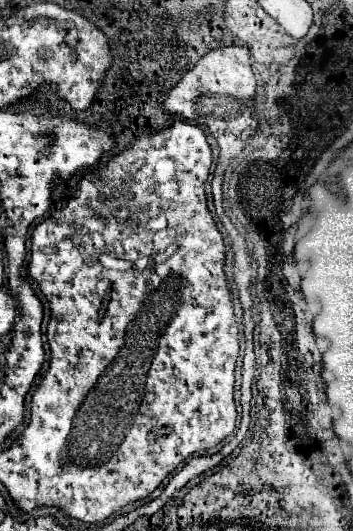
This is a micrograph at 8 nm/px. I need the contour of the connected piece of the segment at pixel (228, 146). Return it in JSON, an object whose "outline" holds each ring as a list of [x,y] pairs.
{"outline":[[[226,46],[226,48],[216,48],[212,52],[208,52],[204,58],[200,58],[200,62],[188,70],[182,80],[170,88],[170,92],[166,94],[166,100],[162,102],[164,112],[170,116],[182,114],[184,120],[190,120],[196,126],[204,126],[210,130],[210,134],[214,136],[214,140],[218,142],[220,148],[220,156],[218,156],[218,166],[216,172],[212,176],[212,196],[214,196],[214,206],[216,206],[216,214],[220,218],[220,222],[226,228],[226,234],[232,242],[232,250],[234,250],[234,282],[238,288],[238,296],[244,308],[244,336],[246,336],[246,350],[244,350],[244,360],[242,360],[242,386],[240,386],[240,404],[242,404],[242,424],[240,424],[240,432],[236,435],[236,440],[242,438],[242,432],[246,432],[248,428],[248,412],[250,412],[250,398],[252,398],[252,374],[254,374],[254,346],[252,346],[252,316],[250,316],[250,308],[252,308],[252,300],[250,300],[250,256],[246,250],[246,242],[244,238],[238,234],[238,230],[234,228],[234,224],[230,222],[230,218],[226,216],[224,208],[222,208],[222,176],[224,170],[228,166],[228,162],[240,154],[240,150],[246,146],[246,134],[244,130],[248,128],[248,132],[256,130],[256,118],[252,112],[252,96],[254,96],[254,88],[256,88],[256,78],[250,66],[250,52],[246,46]]]}

